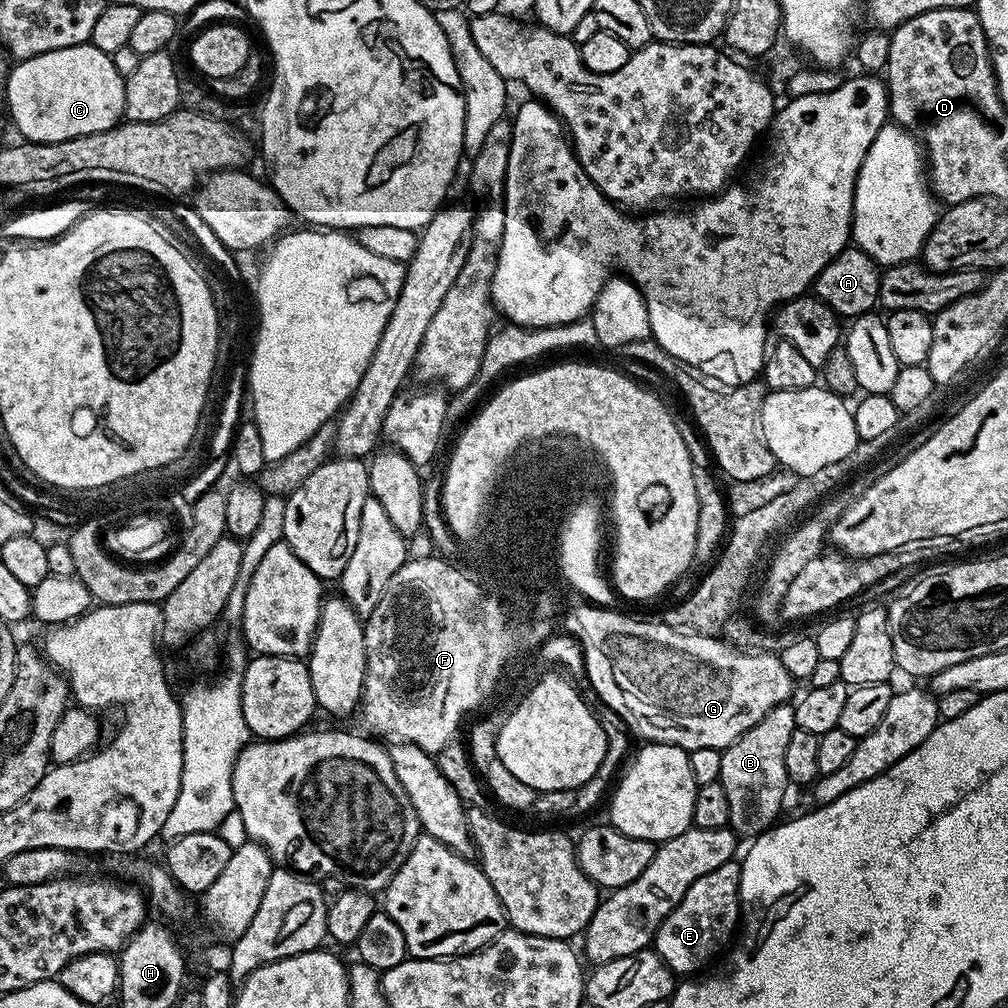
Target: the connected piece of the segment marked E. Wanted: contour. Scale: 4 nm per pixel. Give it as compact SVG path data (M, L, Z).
M734 858L730 862L722 862L722 866L718 866L718 870L710 870L710 874L702 874L702 878L698 878L698 882L694 882L694 886L690 886L690 890L686 890L682 902L678 902L678 906L674 906L674 910L670 910L668 917L658 926L654 941L654 951L664 959L666 966L673 974L681 974L680 972L688 972L684 974L699 973L696 971L707 960L714 959L723 950L724 943L732 936L732 931L735 928L737 931L742 920L740 866L741 861Z

